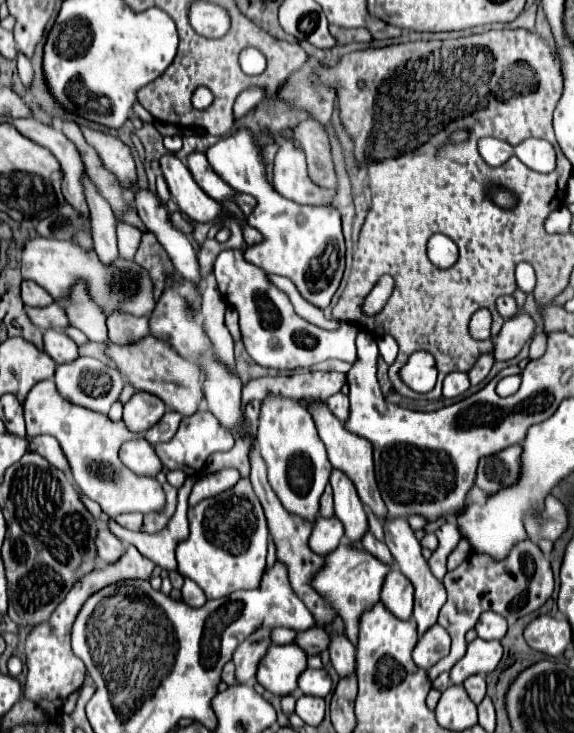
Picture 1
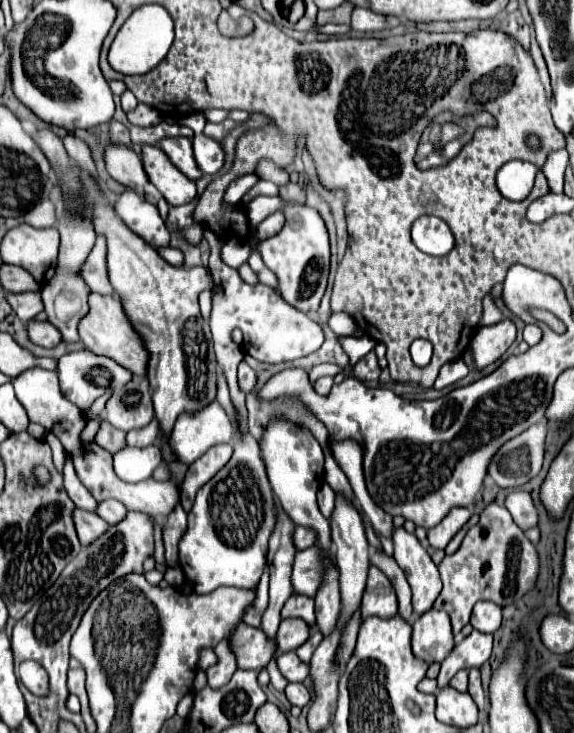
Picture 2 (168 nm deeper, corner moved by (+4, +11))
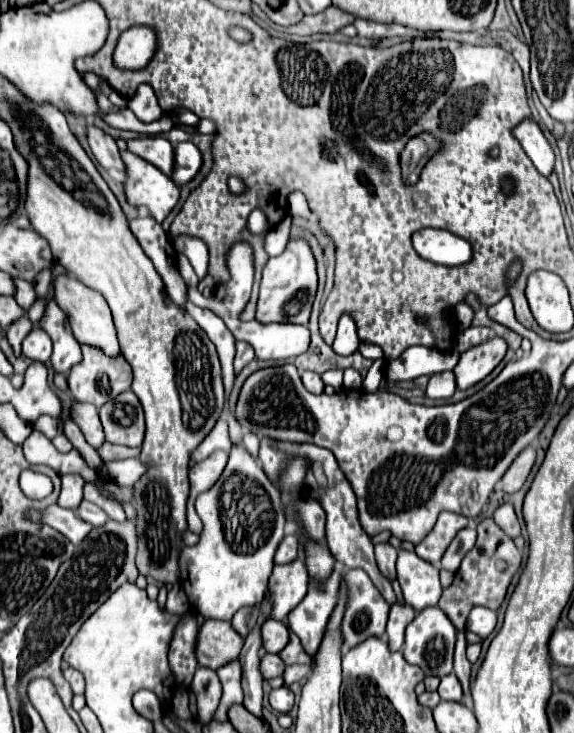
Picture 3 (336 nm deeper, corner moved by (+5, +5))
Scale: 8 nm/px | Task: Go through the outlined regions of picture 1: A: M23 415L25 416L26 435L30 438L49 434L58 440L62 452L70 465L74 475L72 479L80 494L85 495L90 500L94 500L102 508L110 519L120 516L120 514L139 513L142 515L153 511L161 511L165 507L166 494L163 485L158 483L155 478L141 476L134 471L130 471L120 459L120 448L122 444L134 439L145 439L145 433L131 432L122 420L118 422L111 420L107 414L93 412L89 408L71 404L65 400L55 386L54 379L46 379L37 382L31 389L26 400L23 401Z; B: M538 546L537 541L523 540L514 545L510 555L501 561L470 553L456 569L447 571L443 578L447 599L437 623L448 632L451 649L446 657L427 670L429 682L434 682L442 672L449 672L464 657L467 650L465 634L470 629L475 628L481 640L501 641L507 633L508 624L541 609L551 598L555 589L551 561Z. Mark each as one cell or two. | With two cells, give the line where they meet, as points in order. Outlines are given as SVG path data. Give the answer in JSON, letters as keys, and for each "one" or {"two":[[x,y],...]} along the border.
{"A":"one","B":{"two":[[508,623],[494,610],[487,610],[474,624],[475,627]]}}

